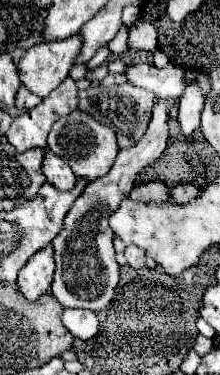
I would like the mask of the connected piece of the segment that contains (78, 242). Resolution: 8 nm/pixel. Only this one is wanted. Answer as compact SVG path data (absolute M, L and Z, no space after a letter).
M161 100L153 106L153 118L143 138L135 146L119 150L113 168L99 180L89 182L65 216L65 226L53 240L57 268L51 284L51 294L63 308L85 308L97 312L109 306L119 282L119 264L115 260L113 230L109 228L107 218L131 192L139 170L153 164L165 152L169 140L169 112L177 102L179 100Z

